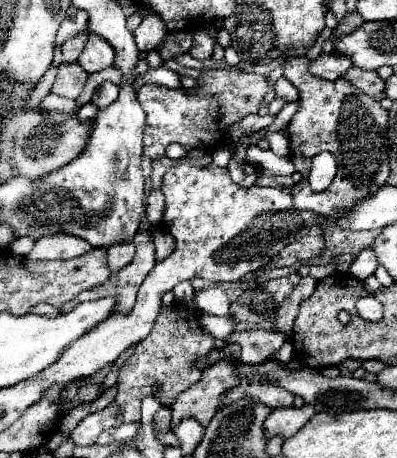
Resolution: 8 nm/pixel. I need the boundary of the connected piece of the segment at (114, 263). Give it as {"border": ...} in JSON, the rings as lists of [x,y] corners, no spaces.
{"border":[[[126,244],[126,246],[112,246],[108,250],[108,268],[110,272],[118,272],[120,268],[128,266],[134,258],[134,246]]]}

